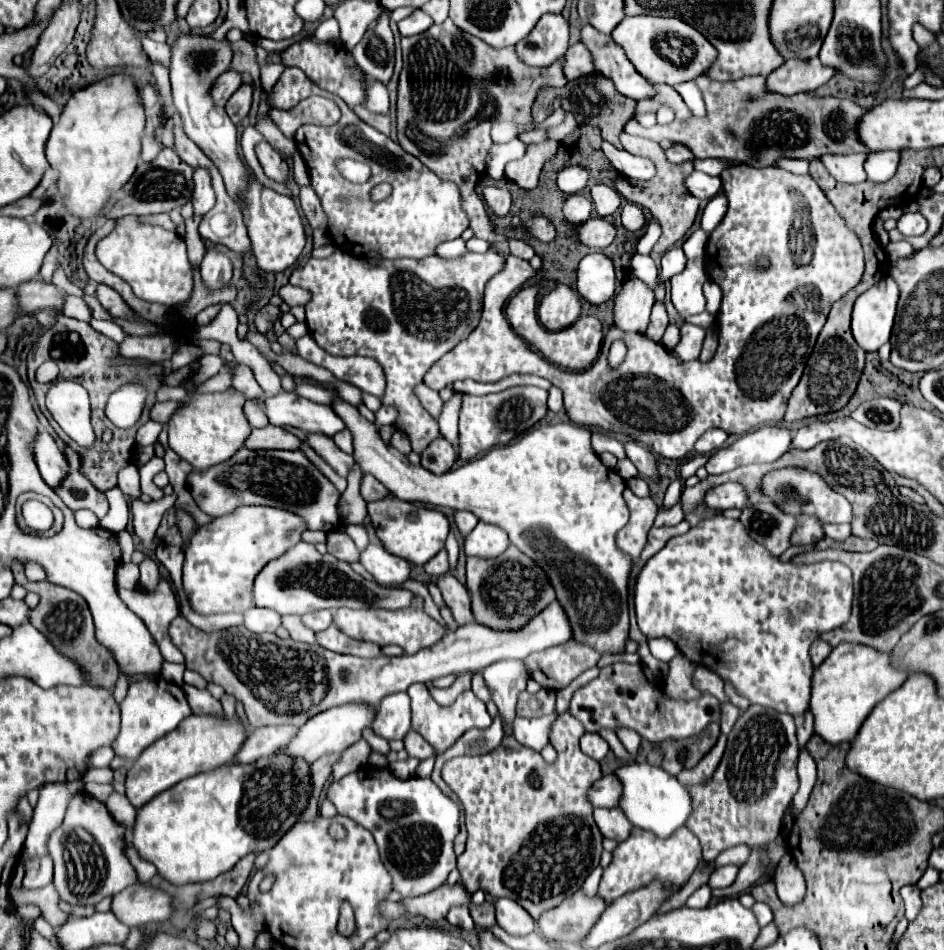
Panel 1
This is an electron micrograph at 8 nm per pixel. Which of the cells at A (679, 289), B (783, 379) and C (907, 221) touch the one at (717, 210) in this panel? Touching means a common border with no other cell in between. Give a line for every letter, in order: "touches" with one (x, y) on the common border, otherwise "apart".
A: touches (704, 232)
B: touches (723, 216)
C: apart

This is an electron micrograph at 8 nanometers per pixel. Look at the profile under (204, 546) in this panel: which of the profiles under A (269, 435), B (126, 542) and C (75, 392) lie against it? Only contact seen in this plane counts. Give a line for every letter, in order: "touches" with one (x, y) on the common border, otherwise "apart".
A: apart
B: apart
C: apart

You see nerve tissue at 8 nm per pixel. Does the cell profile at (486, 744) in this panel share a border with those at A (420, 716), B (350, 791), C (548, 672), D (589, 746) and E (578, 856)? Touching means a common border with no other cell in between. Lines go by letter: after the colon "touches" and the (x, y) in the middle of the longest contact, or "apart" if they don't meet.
A: touches (463, 734)
B: touches (443, 792)
C: apart
D: apart
E: touches (459, 756)

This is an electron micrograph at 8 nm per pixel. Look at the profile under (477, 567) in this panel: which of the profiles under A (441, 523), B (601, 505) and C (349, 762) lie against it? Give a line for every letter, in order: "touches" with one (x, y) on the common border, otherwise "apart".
A: apart
B: touches (537, 565)
C: apart

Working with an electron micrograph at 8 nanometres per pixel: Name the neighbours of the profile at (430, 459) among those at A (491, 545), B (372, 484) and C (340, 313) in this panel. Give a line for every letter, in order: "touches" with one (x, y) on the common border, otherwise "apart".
A: apart
B: apart
C: touches (430, 443)

